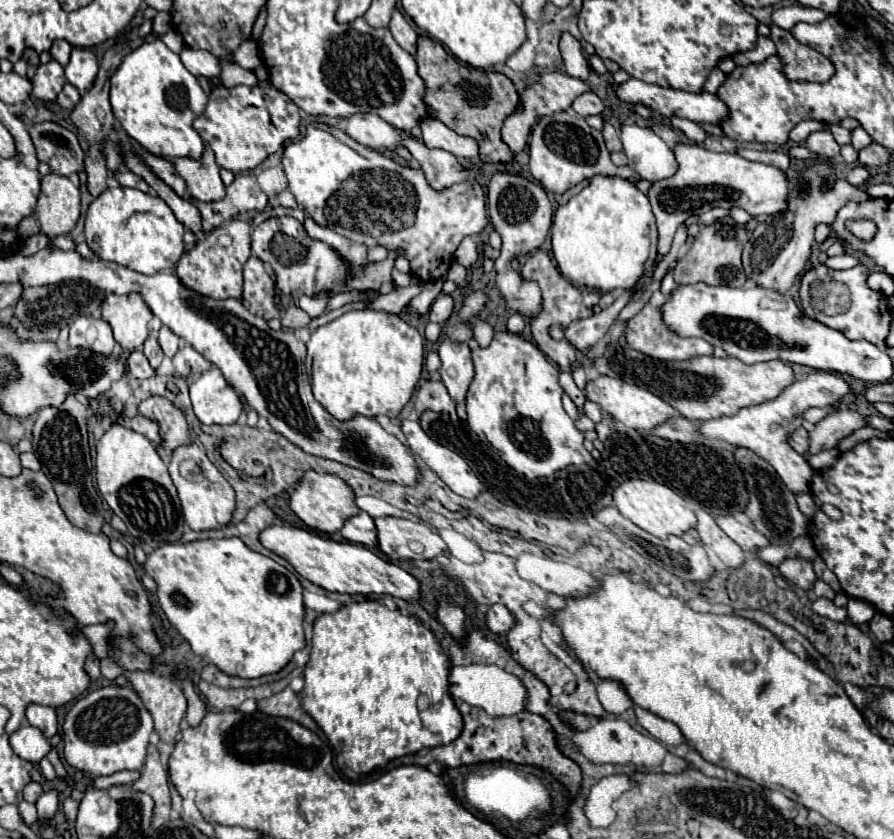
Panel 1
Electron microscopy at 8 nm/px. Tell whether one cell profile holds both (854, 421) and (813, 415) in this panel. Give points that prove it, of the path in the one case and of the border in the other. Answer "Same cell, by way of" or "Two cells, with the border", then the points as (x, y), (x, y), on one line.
Two cells, with the border (811, 426), (816, 425), (816, 423), (822, 421), (822, 419), (824, 419), (826, 415), (830, 415), (830, 413), (834, 413), (834, 411), (839, 410)

